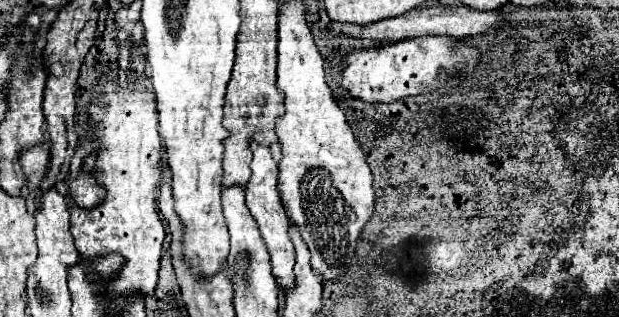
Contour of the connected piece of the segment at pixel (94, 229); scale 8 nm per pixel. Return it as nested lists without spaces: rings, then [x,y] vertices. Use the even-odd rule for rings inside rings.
[[[142,75],[136,83],[126,85],[126,93],[118,83],[102,83],[98,85],[102,91],[100,99],[92,101],[88,107],[90,121],[94,127],[92,131],[102,131],[98,137],[100,145],[96,149],[96,163],[94,173],[98,177],[98,183],[106,187],[106,201],[98,205],[98,209],[92,209],[90,213],[76,209],[76,205],[70,205],[70,231],[76,239],[76,249],[82,257],[96,257],[106,253],[120,253],[126,257],[126,263],[118,277],[110,283],[108,293],[110,295],[130,295],[134,291],[150,295],[150,291],[156,289],[158,279],[158,267],[160,267],[160,255],[162,255],[162,241],[164,241],[164,225],[156,213],[156,189],[160,181],[160,163],[162,163],[162,139],[158,135],[158,115],[156,115],[156,97],[152,91],[152,85],[146,75]]]

